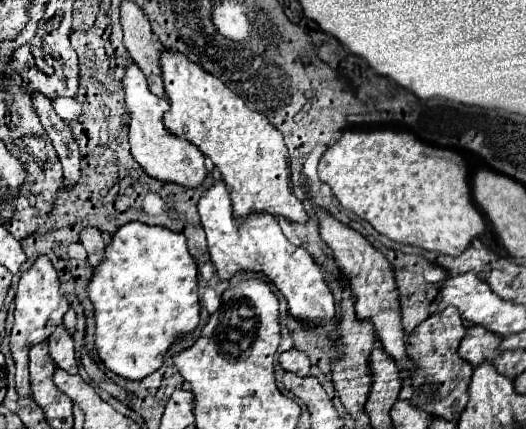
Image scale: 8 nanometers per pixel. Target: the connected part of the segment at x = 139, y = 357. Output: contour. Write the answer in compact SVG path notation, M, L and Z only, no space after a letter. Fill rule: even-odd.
M129 222L113 234L107 256L89 282L89 298L95 306L95 344L103 364L127 378L143 380L163 366L167 350L175 344L181 334L193 334L199 326L199 294L197 294L197 264L187 250L183 234L171 232L161 226L149 226L141 222Z

